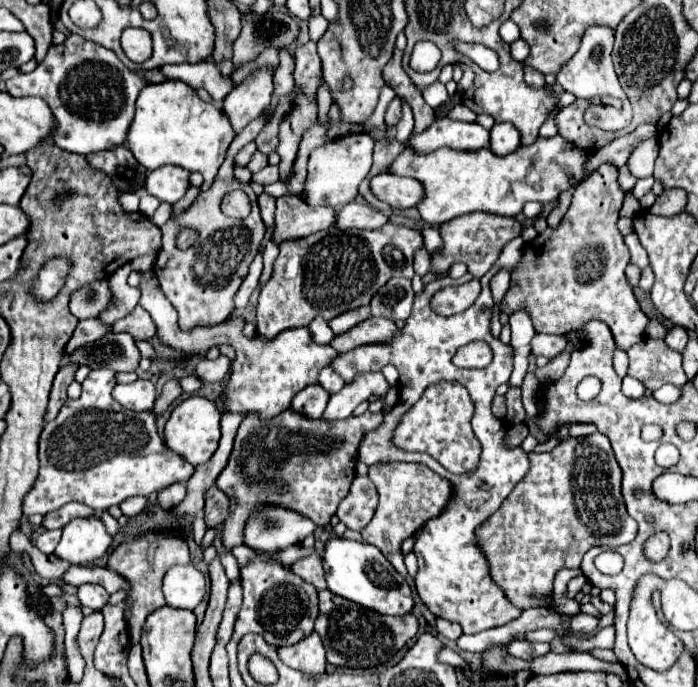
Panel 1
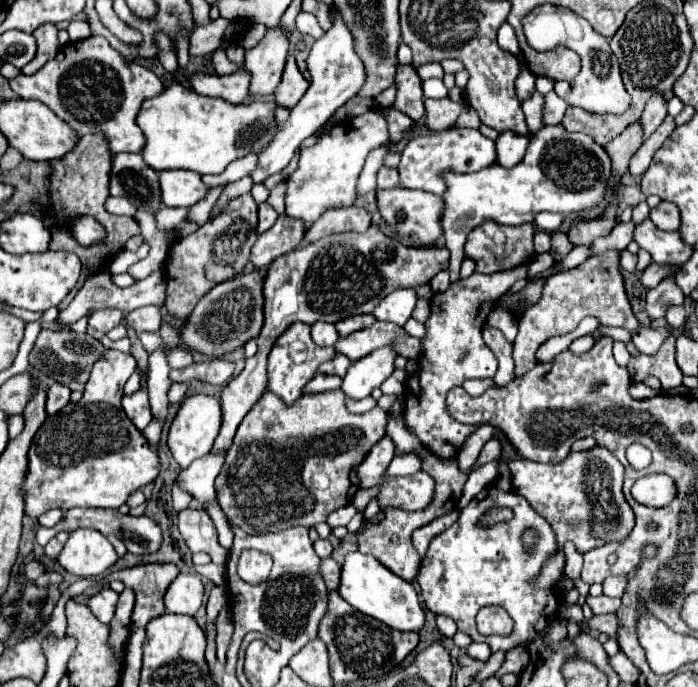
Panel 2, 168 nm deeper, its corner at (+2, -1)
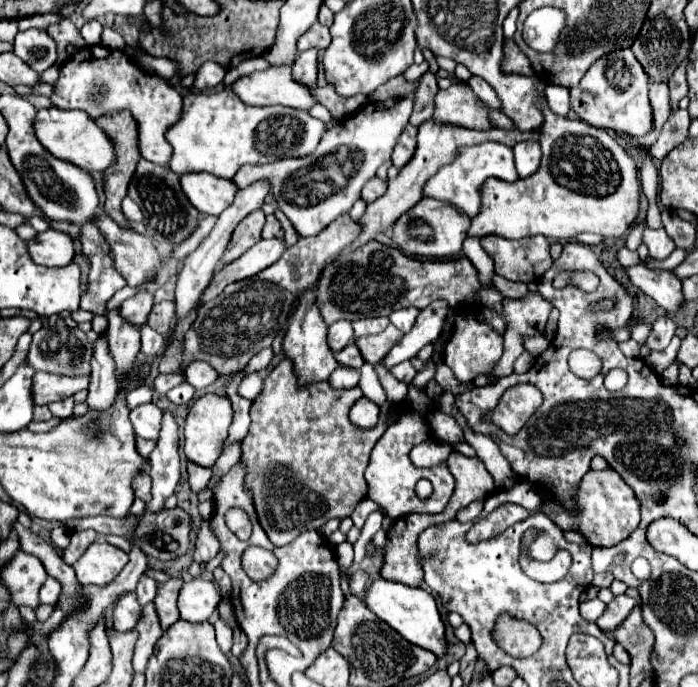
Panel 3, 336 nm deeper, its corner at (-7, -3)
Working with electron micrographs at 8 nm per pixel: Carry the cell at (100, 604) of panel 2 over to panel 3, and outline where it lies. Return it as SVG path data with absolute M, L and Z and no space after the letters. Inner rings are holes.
M127 593L121 599L117 599L115 611L113 611L115 631L131 631L131 629L135 629L139 617L141 617L141 605L139 605L135 593Z

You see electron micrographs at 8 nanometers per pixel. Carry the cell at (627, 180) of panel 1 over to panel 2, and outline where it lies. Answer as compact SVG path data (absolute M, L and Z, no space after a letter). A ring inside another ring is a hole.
M666 115L666 119L662 121L662 125L656 129L656 133L652 133L652 137L648 141L644 141L642 147L632 155L632 159L630 159L630 175L632 177L640 177L648 169L654 151L668 139L668 135L672 133L674 127L676 127L674 117Z

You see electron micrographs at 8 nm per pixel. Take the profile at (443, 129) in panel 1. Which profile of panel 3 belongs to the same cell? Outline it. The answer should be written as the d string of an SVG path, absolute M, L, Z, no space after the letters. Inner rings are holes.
M481 143L477 147L465 147L459 151L457 159L443 167L433 179L429 179L429 183L425 185L425 195L451 203L459 209L463 209L469 217L475 217L481 209L481 187L483 183L489 179L501 179L501 181L517 181L519 175L515 171L515 163L513 163L513 149L501 143Z

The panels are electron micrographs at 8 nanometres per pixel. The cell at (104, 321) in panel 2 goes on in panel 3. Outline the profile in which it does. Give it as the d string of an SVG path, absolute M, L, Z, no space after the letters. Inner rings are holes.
M147 289L137 291L133 297L129 297L127 301L121 303L121 315L125 319L129 319L131 323L145 325L149 313L151 313L151 307L153 307L153 297L155 297L153 291L147 291Z

